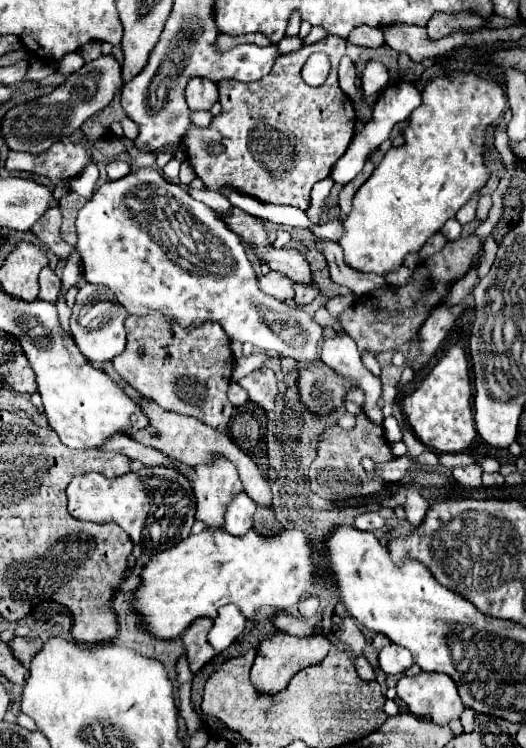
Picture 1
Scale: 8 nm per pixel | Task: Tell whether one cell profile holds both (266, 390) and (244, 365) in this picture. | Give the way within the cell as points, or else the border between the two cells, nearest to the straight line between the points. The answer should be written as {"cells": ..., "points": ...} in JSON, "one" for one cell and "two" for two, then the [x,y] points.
{"cells":"two","points":[[238,382],[242,378],[244,378],[244,376],[251,374],[254,370],[266,366]]}

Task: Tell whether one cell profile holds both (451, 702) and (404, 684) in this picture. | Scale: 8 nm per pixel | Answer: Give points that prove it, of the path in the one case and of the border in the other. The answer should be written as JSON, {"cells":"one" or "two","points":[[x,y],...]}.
{"cells":"one","points":[[427,694]]}

